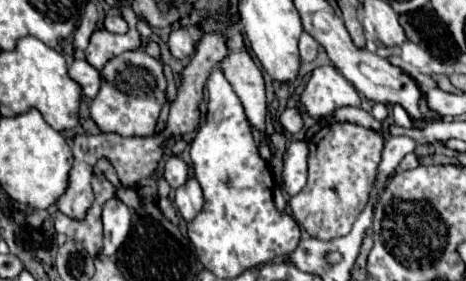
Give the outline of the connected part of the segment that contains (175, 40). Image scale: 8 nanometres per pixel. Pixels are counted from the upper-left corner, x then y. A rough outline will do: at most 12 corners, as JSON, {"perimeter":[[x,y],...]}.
{"perimeter":[[200,25],[178,27],[168,47],[176,59],[194,55]]}

